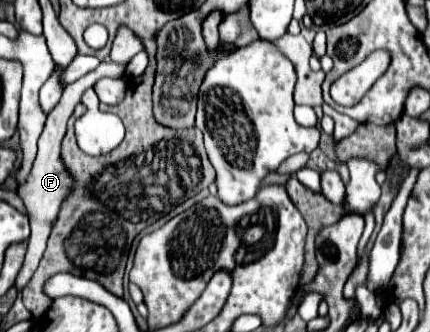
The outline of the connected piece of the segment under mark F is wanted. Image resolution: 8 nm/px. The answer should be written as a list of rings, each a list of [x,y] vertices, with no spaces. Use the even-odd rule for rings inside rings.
[[[104,61],[100,63],[94,71],[90,71],[88,75],[80,77],[78,81],[70,83],[66,89],[64,89],[64,95],[60,99],[60,103],[48,113],[48,121],[46,121],[46,127],[38,139],[38,155],[36,155],[36,161],[32,165],[32,171],[28,175],[28,181],[18,189],[20,191],[20,197],[28,209],[28,217],[30,217],[30,227],[32,227],[32,233],[30,233],[30,241],[28,241],[28,251],[26,251],[26,259],[24,259],[24,265],[18,273],[18,279],[16,279],[16,287],[18,289],[24,289],[24,285],[30,281],[32,273],[36,271],[40,259],[42,259],[42,253],[46,249],[46,241],[48,241],[48,235],[50,235],[50,227],[52,227],[52,221],[56,219],[58,211],[60,211],[60,205],[64,203],[64,199],[72,193],[74,185],[76,185],[76,177],[72,177],[72,171],[64,165],[64,159],[60,157],[60,149],[62,149],[62,139],[64,139],[64,133],[66,133],[66,121],[68,117],[72,115],[74,107],[82,101],[82,95],[88,87],[96,85],[96,81],[104,79],[104,77],[122,77],[124,75],[124,65],[120,63],[114,63],[114,61]]]

